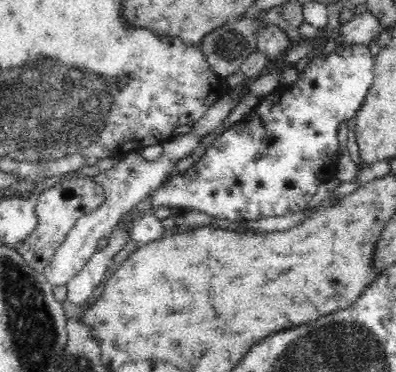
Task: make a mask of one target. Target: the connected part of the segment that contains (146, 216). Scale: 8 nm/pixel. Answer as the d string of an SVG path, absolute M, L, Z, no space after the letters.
M152 194L147 195L143 201L139 201L135 208L126 213L118 225L124 225L131 241L141 244L161 239L166 233L161 220L155 216L155 208L152 205Z

